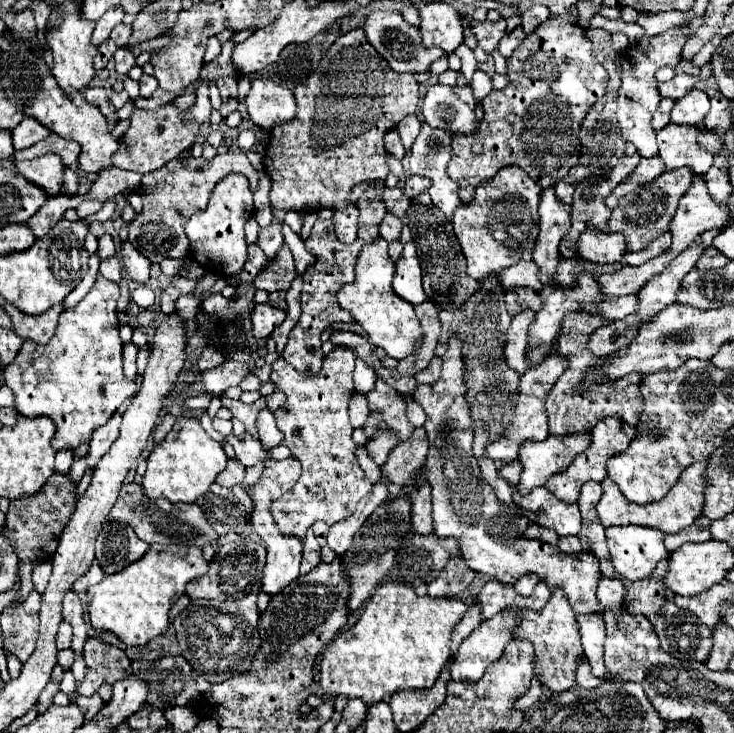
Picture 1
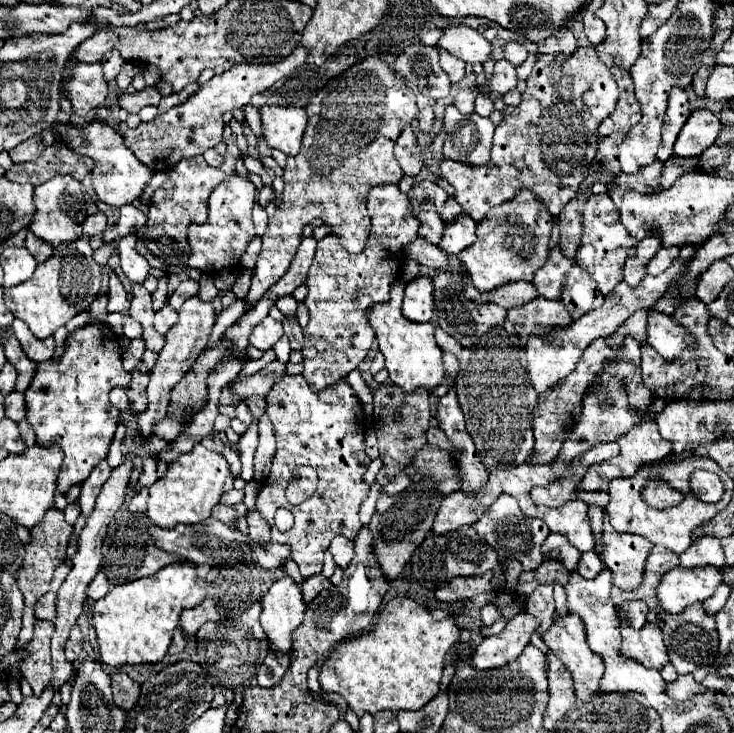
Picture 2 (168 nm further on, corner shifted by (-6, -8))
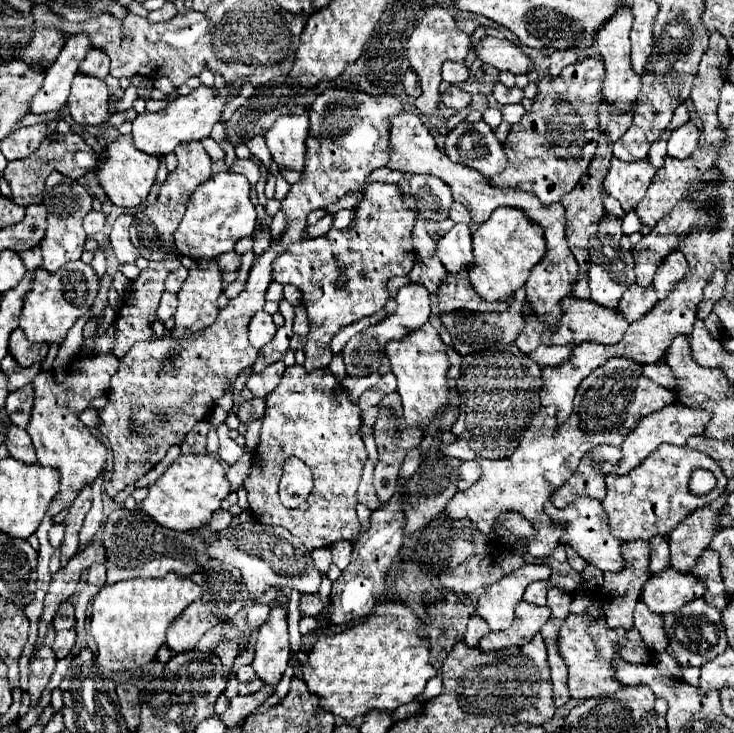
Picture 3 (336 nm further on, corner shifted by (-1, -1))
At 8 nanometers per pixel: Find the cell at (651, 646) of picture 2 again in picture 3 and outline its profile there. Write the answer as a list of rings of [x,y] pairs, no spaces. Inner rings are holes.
[[[633,540],[633,542],[625,542],[623,544],[623,560],[625,560],[625,568],[621,572],[605,572],[605,582],[603,588],[600,589],[600,599],[605,608],[605,620],[609,628],[631,628],[633,626],[633,612],[635,604],[640,598],[641,588],[647,582],[647,578],[651,576],[649,572],[649,540]]]

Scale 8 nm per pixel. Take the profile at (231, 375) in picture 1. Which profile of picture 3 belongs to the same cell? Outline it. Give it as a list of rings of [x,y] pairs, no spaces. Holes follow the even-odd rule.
[[[275,362],[271,366],[267,366],[261,374],[251,374],[245,384],[255,396],[267,398],[267,394],[271,394],[271,390],[275,390],[275,386],[279,386],[283,372],[285,372],[285,364]]]

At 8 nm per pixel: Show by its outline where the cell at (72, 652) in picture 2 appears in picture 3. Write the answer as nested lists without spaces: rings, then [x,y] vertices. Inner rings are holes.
[[[61,630],[61,632],[57,632],[55,644],[53,644],[53,650],[55,650],[57,658],[65,658],[71,652],[73,646],[75,646],[75,632],[73,630]]]

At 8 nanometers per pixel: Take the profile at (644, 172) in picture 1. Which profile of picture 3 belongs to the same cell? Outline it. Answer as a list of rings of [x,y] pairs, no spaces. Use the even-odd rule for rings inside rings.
[[[613,158],[603,186],[605,186],[605,192],[609,196],[615,196],[621,202],[623,210],[629,212],[645,198],[647,186],[651,184],[653,176],[655,176],[655,170],[649,164],[649,160],[621,162]]]

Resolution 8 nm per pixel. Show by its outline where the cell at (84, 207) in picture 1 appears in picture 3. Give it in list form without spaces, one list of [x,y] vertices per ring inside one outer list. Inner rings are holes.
[[[91,210],[85,220],[83,220],[83,228],[87,234],[95,234],[95,232],[101,232],[105,226],[105,214],[103,212],[95,212]]]

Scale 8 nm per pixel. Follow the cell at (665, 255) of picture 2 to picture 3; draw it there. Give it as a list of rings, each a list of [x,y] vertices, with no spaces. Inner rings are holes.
[[[677,250],[669,258],[665,258],[665,262],[657,268],[657,274],[655,274],[655,280],[653,280],[657,298],[663,300],[675,288],[675,284],[685,278],[685,274],[687,274],[687,260]]]

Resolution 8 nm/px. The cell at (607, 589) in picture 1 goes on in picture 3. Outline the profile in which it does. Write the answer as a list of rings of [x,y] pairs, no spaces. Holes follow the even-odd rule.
[[[637,602],[635,608],[635,628],[641,632],[643,642],[649,646],[651,652],[665,652],[667,650],[667,632],[663,626],[661,614],[653,614],[643,602]]]

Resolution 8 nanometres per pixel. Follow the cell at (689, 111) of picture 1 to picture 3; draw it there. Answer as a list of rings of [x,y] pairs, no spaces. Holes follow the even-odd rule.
[[[689,120],[671,134],[671,138],[667,140],[667,152],[671,158],[685,160],[699,146],[699,140],[701,140],[699,128],[693,124],[693,120]]]

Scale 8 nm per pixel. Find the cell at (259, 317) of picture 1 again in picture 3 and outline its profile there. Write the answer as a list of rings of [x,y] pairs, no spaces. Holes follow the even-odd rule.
[[[257,312],[249,322],[249,342],[261,350],[273,336],[275,336],[275,324],[271,320],[271,314]]]

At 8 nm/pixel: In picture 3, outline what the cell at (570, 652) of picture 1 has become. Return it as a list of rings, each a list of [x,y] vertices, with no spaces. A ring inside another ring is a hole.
[[[571,614],[563,622],[559,632],[559,652],[569,668],[569,694],[577,700],[615,694],[621,688],[621,682],[613,672],[613,654],[619,654],[625,662],[655,662],[655,656],[647,650],[639,630],[609,630],[605,618],[595,618],[595,622],[591,622],[587,614]]]

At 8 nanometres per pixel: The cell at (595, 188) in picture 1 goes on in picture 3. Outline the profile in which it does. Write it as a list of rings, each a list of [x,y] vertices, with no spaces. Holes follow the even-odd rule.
[[[605,214],[605,218],[599,222],[599,232],[597,236],[593,236],[591,242],[591,264],[589,264],[589,288],[591,288],[591,300],[607,306],[607,308],[615,308],[623,296],[623,292],[635,284],[635,260],[633,254],[629,250],[623,250],[619,246],[623,232],[621,232],[621,220],[613,218],[611,214]]]

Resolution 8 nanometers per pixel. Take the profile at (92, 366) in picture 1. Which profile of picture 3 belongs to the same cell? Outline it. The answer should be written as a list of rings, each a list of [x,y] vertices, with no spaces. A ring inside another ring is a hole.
[[[113,354],[97,356],[75,356],[65,372],[65,382],[57,384],[53,372],[41,372],[35,376],[35,406],[27,432],[35,444],[39,464],[59,470],[61,488],[49,506],[49,514],[55,516],[71,506],[77,494],[95,482],[95,478],[105,470],[107,448],[97,442],[85,424],[79,420],[79,412],[89,406],[89,402],[107,392],[111,376],[117,372],[119,360]]]

